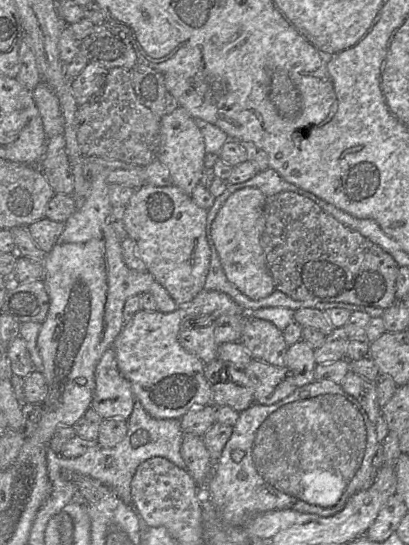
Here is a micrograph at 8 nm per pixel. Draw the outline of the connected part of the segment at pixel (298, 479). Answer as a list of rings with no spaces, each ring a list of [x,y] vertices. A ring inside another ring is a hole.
[[[315,380],[307,385],[297,387],[288,397],[271,405],[262,405],[254,402],[250,407],[239,413],[239,418],[233,426],[233,432],[225,444],[221,456],[215,462],[215,467],[211,477],[204,486],[200,486],[199,496],[203,503],[211,501],[214,505],[219,518],[225,525],[244,528],[245,524],[255,515],[281,509],[291,509],[303,513],[310,513],[327,517],[339,512],[345,506],[347,500],[361,490],[368,489],[377,473],[377,468],[372,464],[377,452],[377,435],[375,423],[371,422],[361,404],[351,395],[347,394],[340,384],[328,380]],[[235,450],[242,450],[244,457],[240,462],[232,459]]]

